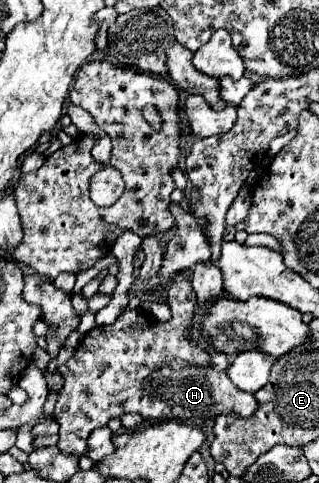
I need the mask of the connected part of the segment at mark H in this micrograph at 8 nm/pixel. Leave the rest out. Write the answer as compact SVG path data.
M178 279L154 291L156 299L170 307L170 321L162 323L142 307L126 311L112 325L88 331L76 345L74 355L58 367L64 385L54 415L60 423L58 447L62 453L84 455L86 437L124 413L140 413L148 423L178 419L198 427L200 417L212 419L232 413L248 419L258 411L256 397L238 391L224 371L212 367L212 351L192 339L196 331L196 297L190 281Z

